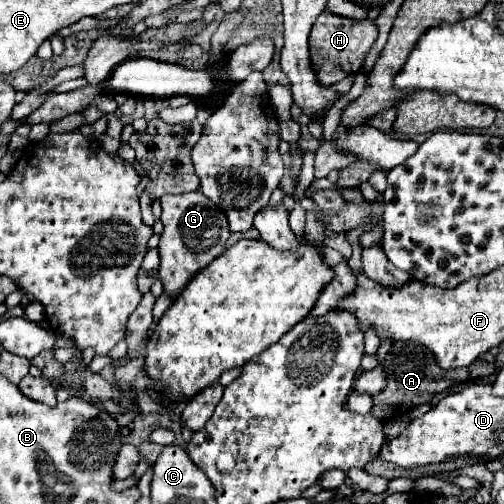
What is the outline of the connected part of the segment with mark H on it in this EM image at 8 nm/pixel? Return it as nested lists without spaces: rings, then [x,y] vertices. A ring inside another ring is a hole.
[[[323,12],[317,22],[313,24],[311,30],[311,60],[313,60],[313,70],[319,76],[319,80],[327,86],[341,82],[341,78],[349,76],[351,72],[357,72],[361,68],[361,62],[365,58],[365,54],[369,52],[371,44],[377,38],[377,26],[371,20],[349,20],[343,16],[335,16],[331,12]],[[341,70],[343,74],[335,72]],[[337,74],[337,76],[335,76]]]

